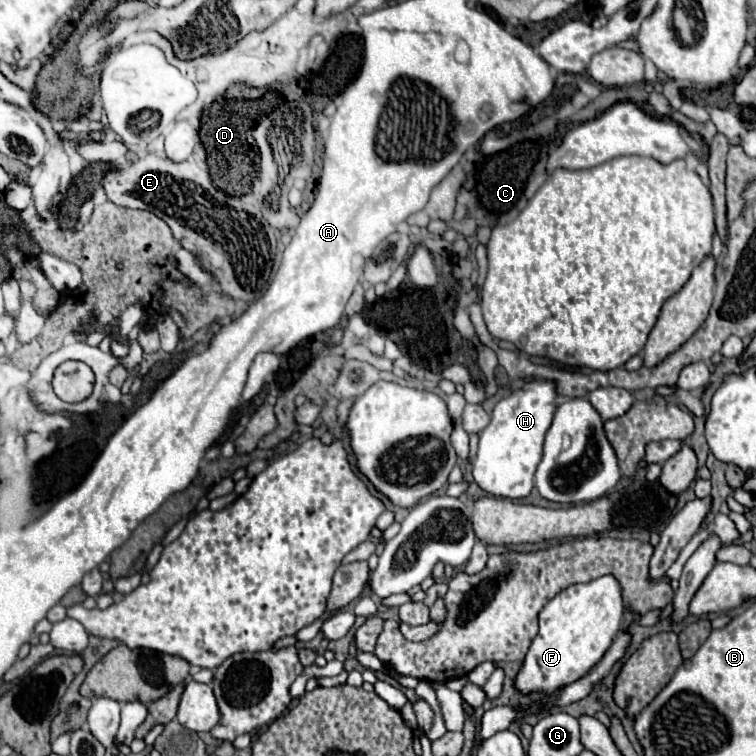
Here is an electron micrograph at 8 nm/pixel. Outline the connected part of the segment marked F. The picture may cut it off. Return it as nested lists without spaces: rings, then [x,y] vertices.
[[[602,576],[588,584],[568,586],[542,608],[538,636],[532,640],[522,668],[514,678],[514,688],[524,696],[540,692],[550,700],[558,698],[562,686],[584,678],[602,660],[602,654],[606,654],[620,630],[622,616],[624,604],[614,576]]]

